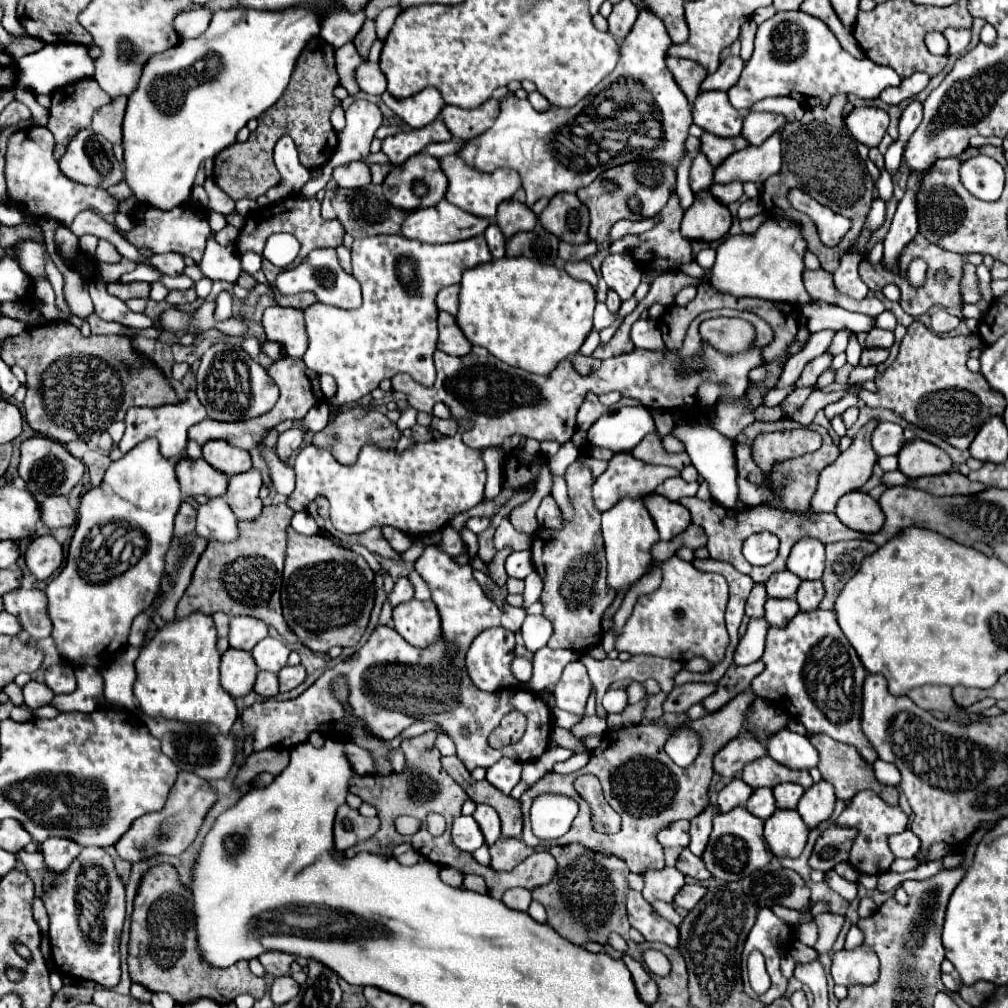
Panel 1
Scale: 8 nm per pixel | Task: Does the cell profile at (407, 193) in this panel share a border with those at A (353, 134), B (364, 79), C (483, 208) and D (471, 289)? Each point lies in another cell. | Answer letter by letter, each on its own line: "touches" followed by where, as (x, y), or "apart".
A: apart
B: apart
C: touches (445, 177)
D: apart

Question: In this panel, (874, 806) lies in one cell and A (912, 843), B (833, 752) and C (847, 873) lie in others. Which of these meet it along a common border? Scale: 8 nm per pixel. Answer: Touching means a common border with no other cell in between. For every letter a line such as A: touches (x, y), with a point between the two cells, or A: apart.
A: touches (891, 836)
B: touches (876, 794)
C: touches (853, 867)

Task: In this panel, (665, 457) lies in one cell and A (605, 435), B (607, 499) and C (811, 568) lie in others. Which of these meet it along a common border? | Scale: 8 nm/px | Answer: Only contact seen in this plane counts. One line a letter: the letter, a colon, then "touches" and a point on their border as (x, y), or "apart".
A: touches (641, 439)
B: touches (653, 463)
C: apart

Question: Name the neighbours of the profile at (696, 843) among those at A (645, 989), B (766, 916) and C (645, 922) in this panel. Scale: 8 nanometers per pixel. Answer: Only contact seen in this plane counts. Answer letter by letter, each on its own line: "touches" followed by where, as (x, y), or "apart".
A: apart
B: apart
C: apart

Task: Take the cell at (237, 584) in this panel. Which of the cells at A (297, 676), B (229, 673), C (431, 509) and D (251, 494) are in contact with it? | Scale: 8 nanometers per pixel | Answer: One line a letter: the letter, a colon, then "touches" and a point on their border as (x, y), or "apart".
A: apart
B: apart
C: touches (290, 506)
D: touches (255, 518)

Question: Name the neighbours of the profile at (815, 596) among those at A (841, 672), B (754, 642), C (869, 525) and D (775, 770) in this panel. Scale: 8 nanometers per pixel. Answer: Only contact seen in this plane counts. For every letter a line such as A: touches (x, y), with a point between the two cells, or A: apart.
A: touches (809, 611)
B: apart
C: apart
D: apart

